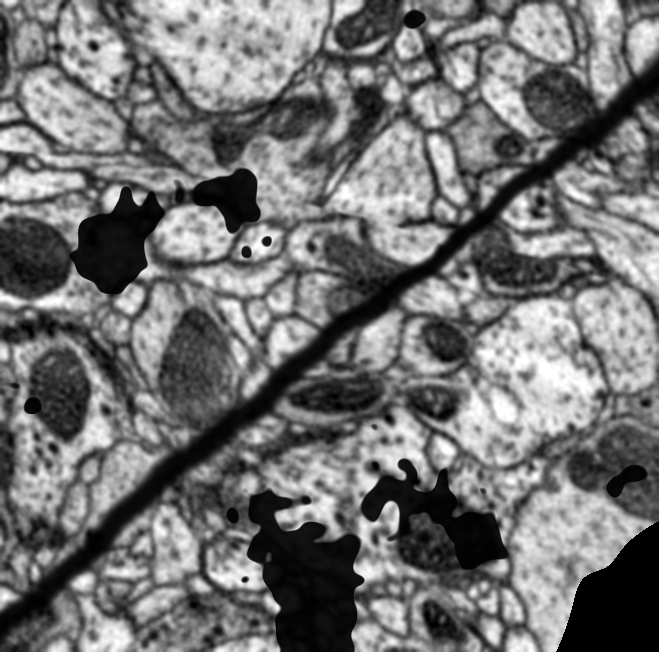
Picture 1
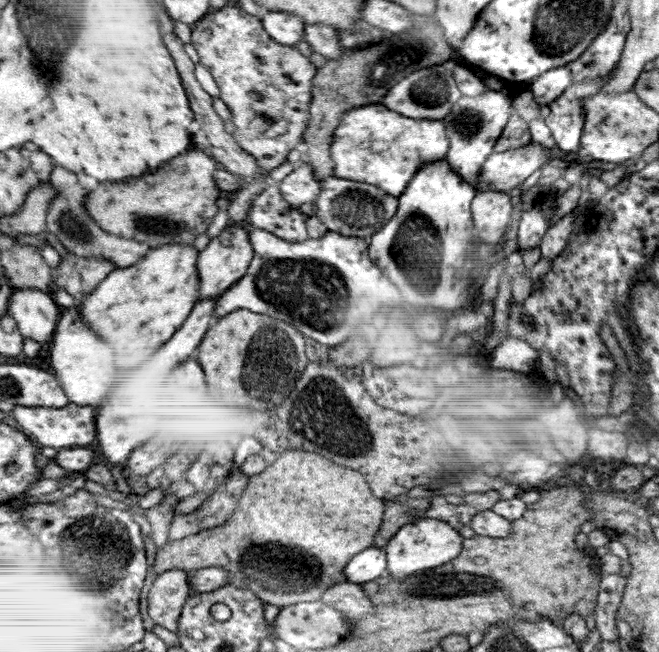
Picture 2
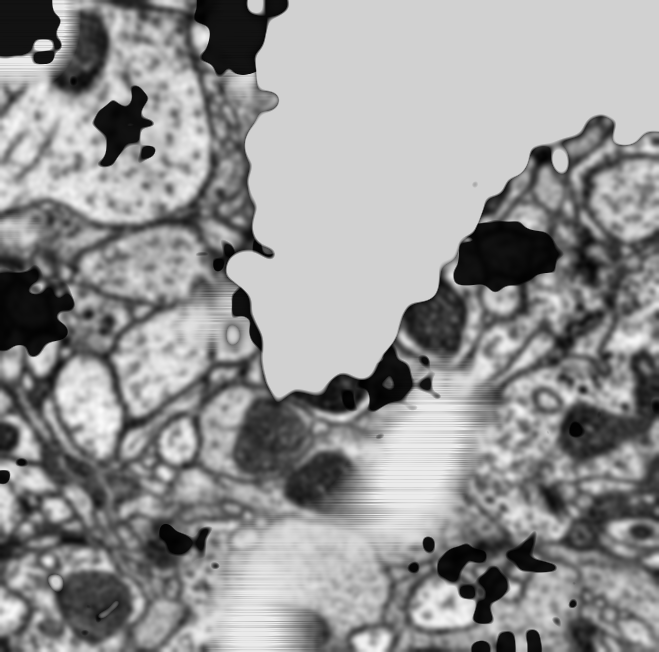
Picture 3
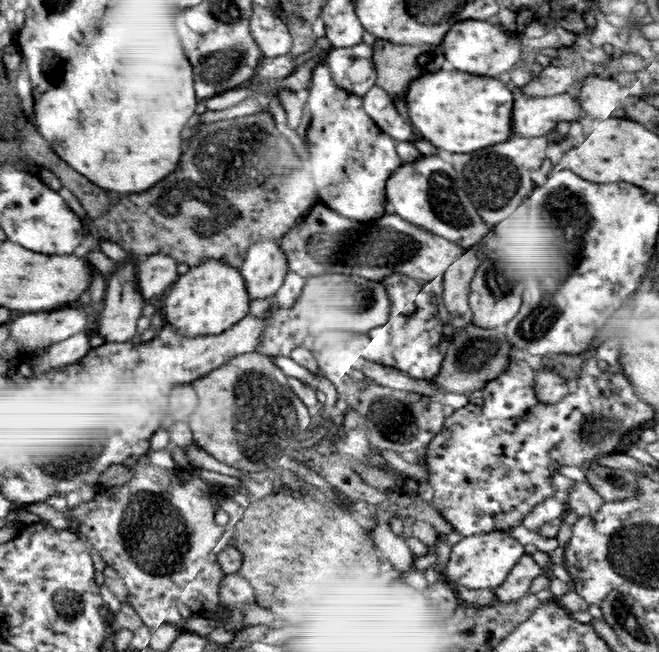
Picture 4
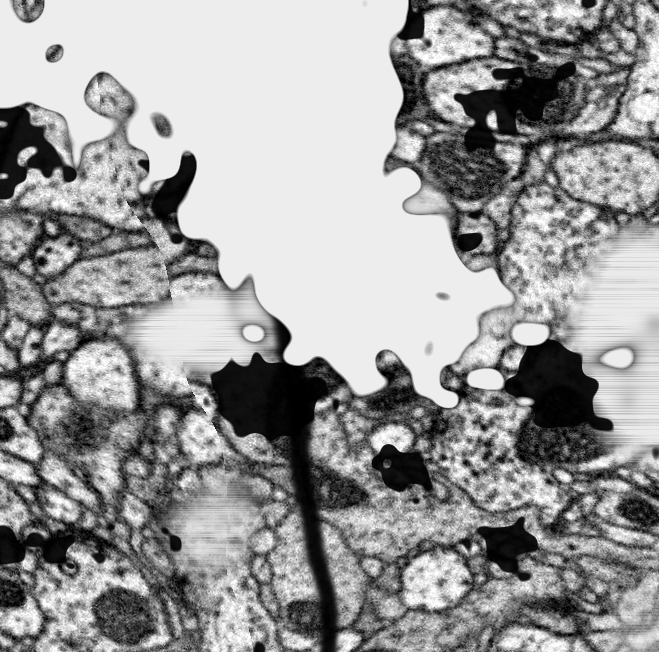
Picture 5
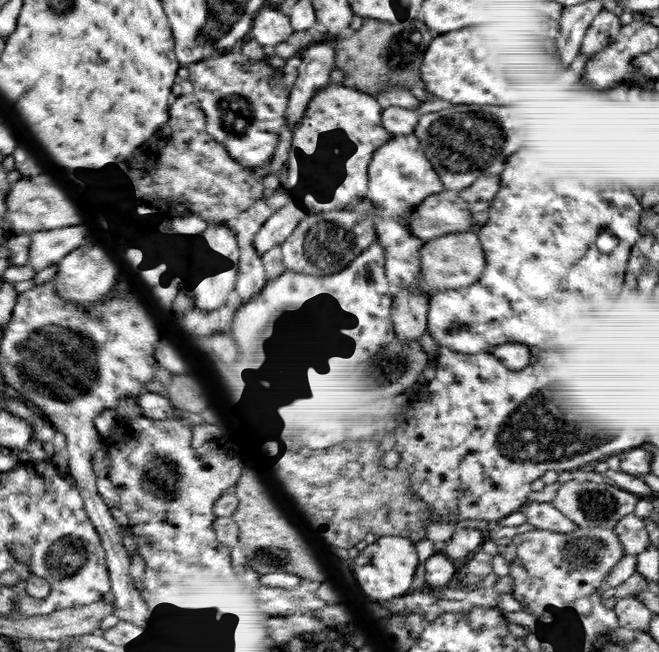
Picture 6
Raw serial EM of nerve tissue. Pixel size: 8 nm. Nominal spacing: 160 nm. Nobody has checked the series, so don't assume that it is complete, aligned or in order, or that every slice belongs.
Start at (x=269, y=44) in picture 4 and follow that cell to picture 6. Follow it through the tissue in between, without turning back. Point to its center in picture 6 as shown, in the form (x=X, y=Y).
(x=270, y=27)

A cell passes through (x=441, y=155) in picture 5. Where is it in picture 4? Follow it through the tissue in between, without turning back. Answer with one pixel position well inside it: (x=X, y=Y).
(x=498, y=179)

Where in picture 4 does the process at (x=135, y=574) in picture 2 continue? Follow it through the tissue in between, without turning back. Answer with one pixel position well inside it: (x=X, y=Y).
(x=47, y=605)

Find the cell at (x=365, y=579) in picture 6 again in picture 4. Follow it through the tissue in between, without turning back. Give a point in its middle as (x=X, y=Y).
(x=481, y=562)

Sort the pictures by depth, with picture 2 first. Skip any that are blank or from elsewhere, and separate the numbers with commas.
2, 3, 5, 6, 1, 4

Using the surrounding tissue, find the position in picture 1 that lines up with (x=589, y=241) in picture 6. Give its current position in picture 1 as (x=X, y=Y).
(x=544, y=402)

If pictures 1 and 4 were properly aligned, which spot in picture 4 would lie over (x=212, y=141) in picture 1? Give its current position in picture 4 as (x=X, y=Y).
(x=171, y=220)

